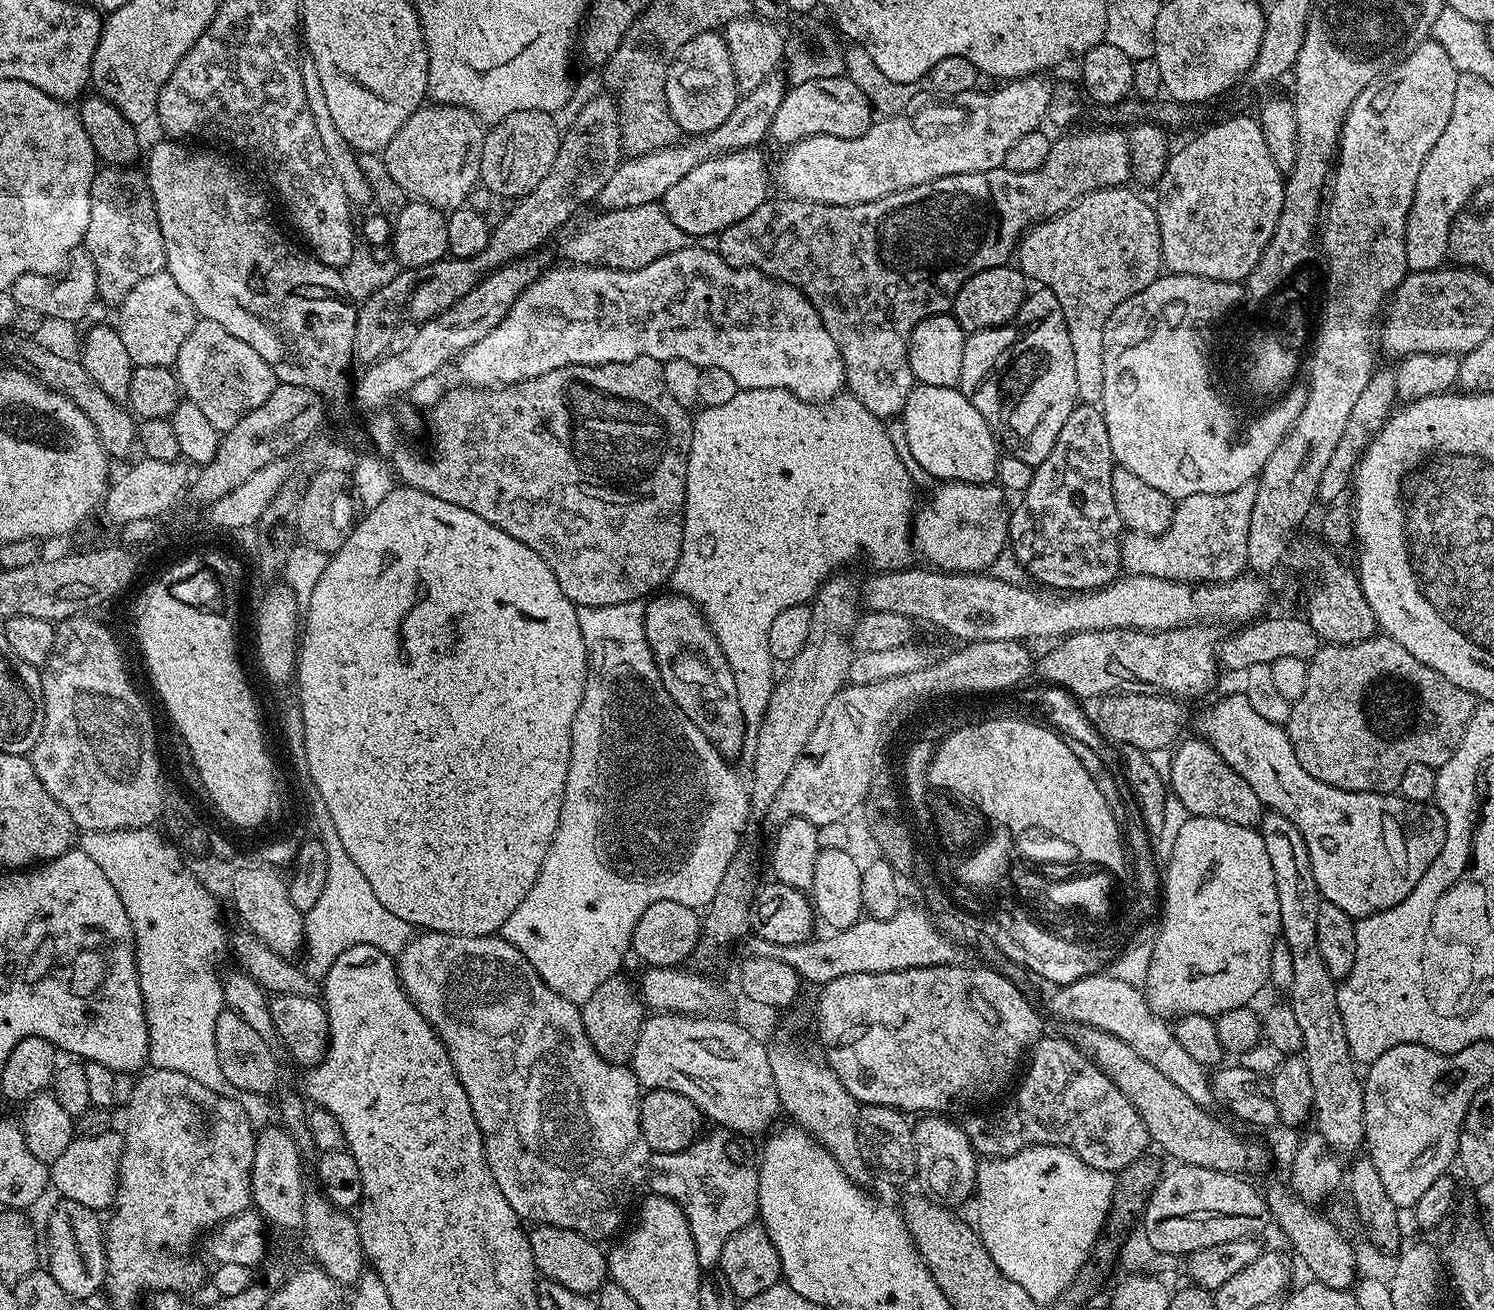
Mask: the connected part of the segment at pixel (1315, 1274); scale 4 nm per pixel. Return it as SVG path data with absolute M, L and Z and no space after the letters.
M1272 1184L1266 1188L1268 1211L1280 1223L1286 1239L1292 1243L1294 1251L1300 1255L1302 1263L1308 1267L1313 1281L1322 1286L1330 1286L1334 1290L1349 1291L1358 1279L1356 1273L1356 1252L1348 1240L1340 1237L1340 1232L1324 1216L1319 1216L1311 1205L1302 1202L1287 1187Z

